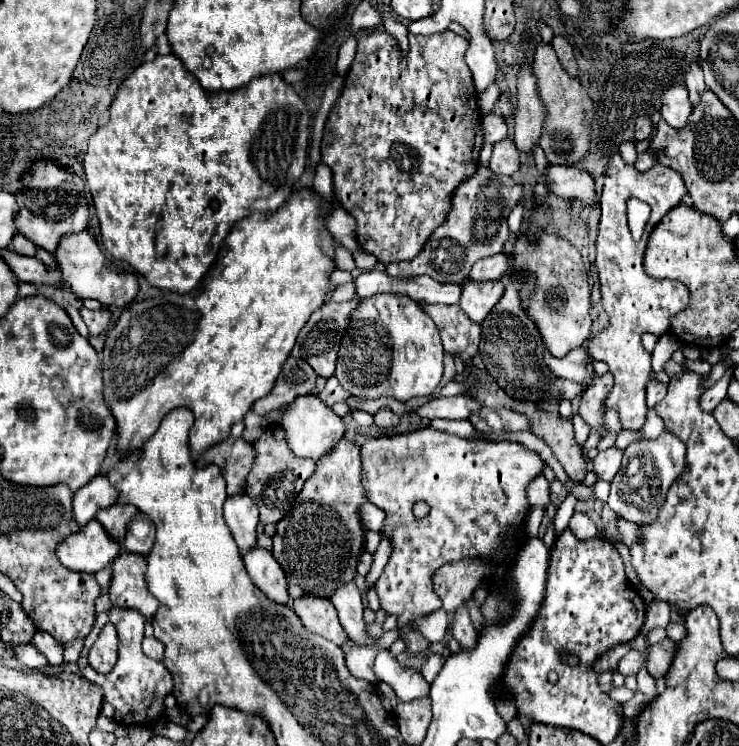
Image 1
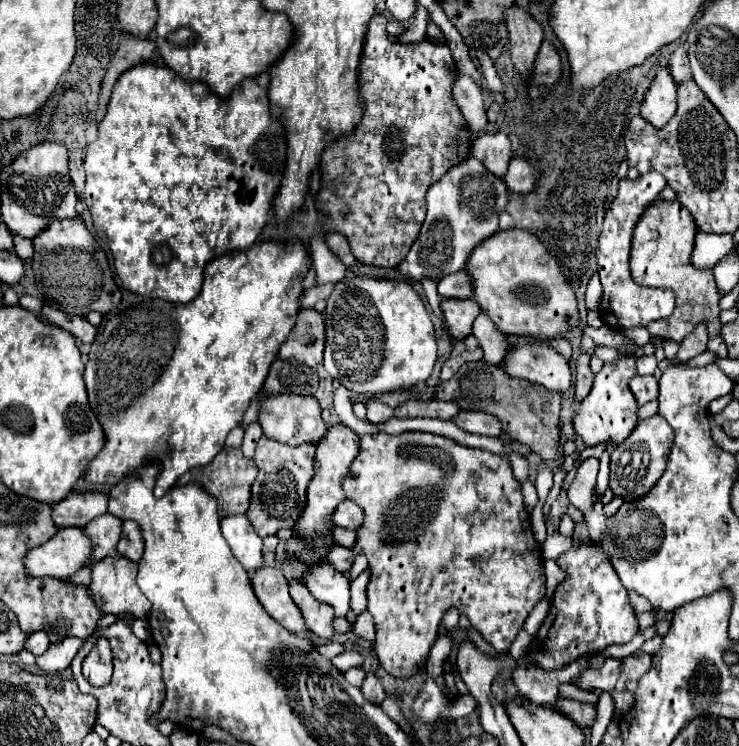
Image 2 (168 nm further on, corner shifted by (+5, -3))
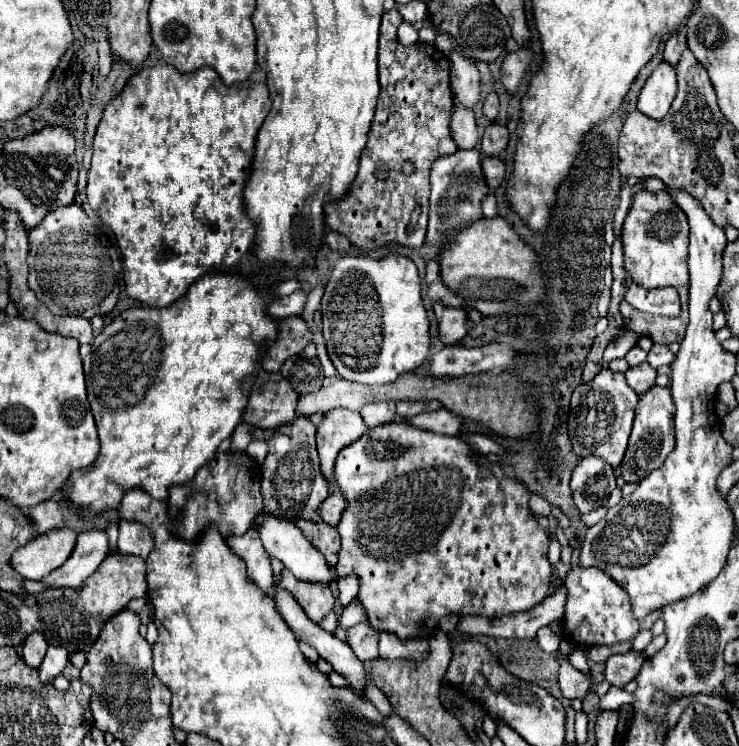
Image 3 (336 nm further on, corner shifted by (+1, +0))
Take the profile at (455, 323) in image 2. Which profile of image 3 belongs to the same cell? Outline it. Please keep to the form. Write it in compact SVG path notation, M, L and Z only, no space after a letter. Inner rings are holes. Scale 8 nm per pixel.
M434 304L434 314L438 318L438 338L442 344L458 344L466 336L466 312L462 308Z

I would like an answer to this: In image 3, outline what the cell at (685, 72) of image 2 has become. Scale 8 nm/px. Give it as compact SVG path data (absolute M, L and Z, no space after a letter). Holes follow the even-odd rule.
M676 32L676 34L672 34L668 40L666 40L666 44L664 44L664 60L670 64L670 66L676 66L678 64L678 60L680 60L680 56L682 56L682 52L684 52L684 48L686 48L686 36L684 36L684 32Z

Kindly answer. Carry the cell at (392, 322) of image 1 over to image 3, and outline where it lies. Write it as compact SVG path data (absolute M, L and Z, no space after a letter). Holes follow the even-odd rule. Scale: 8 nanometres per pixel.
M386 254L382 260L368 256L340 256L332 268L322 296L322 332L328 356L346 380L360 384L390 384L400 374L416 370L430 352L430 322L420 296L420 274L416 264L400 254Z

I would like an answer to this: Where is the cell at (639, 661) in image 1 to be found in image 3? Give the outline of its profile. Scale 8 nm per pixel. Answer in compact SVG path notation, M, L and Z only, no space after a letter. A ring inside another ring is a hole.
M568 662L568 666L560 666L560 690L562 690L564 698L568 698L568 700L580 698L582 700L590 686L592 686L590 676L586 678L586 674L576 670L570 662Z

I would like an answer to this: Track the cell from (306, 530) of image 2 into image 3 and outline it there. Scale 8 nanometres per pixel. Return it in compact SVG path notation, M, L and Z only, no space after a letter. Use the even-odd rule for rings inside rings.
M334 408L326 412L322 422L316 426L316 448L320 454L322 472L328 482L332 482L332 468L340 448L352 444L360 434L366 432L364 420L358 412L346 408Z

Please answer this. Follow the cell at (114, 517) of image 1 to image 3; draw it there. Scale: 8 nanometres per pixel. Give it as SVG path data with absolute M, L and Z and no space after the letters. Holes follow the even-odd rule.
M96 530L82 532L76 540L72 556L52 574L44 576L42 582L46 586L78 588L90 574L96 572L96 568L106 556L108 556L108 536Z

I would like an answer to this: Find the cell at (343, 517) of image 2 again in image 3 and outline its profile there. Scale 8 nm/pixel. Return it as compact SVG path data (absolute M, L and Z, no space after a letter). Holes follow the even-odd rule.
M332 488L332 492L328 494L328 498L320 504L320 516L326 524L336 526L340 522L340 512L344 510L344 496L340 492L340 488Z

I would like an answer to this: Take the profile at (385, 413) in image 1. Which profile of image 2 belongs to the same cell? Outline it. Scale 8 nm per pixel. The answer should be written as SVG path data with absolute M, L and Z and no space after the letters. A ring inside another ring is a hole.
M370 401L366 407L368 407L368 419L372 423L384 423L384 421L388 421L392 417L392 409L386 403Z

